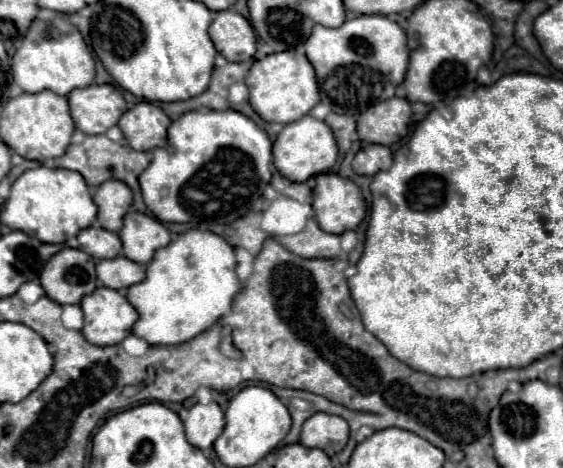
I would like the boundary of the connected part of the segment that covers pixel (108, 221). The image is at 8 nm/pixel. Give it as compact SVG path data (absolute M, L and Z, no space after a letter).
M106 180L94 192L94 202L98 206L98 224L106 230L118 232L124 214L132 206L132 190L120 180Z

